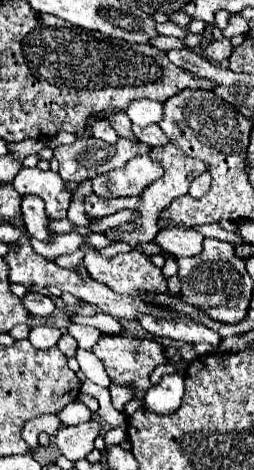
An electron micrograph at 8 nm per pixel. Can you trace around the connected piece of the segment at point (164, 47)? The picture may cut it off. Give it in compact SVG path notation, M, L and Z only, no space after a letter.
M158 36L150 40L150 44L161 51L169 51L170 49L184 49L184 44L181 39L174 37Z

